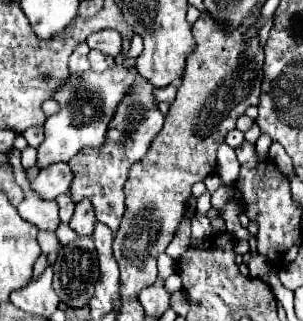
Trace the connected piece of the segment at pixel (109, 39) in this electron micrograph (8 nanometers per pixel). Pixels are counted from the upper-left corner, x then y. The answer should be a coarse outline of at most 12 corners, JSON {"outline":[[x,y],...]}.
{"outline":[[99,30],[87,38],[89,48],[117,56],[117,30]]}

